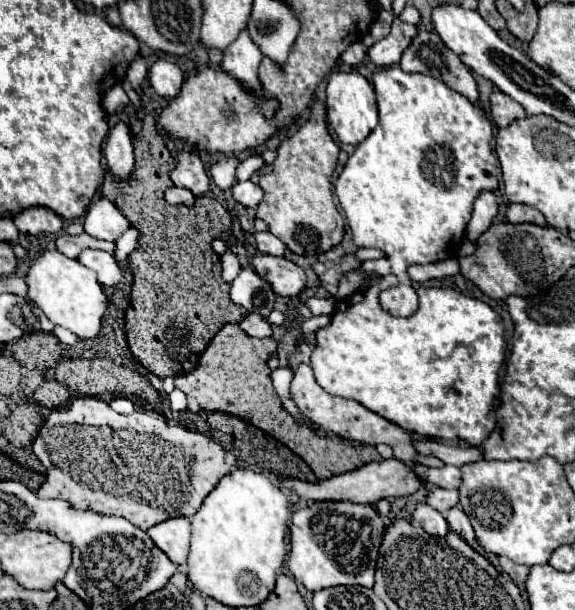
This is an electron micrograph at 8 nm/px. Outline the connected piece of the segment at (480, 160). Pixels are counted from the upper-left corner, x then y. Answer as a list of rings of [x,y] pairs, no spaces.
[[[393,65],[373,75],[373,87],[377,93],[379,123],[365,141],[355,147],[355,153],[335,183],[335,193],[347,215],[355,245],[377,247],[387,253],[387,259],[373,261],[371,267],[359,269],[379,276],[393,273],[399,285],[381,293],[381,305],[395,317],[409,317],[417,311],[417,293],[407,275],[407,267],[413,263],[453,259],[457,255],[477,193],[497,189],[497,159],[491,149],[491,125],[483,109],[465,101],[465,97],[449,89],[443,81],[421,73],[405,73],[399,65]]]

